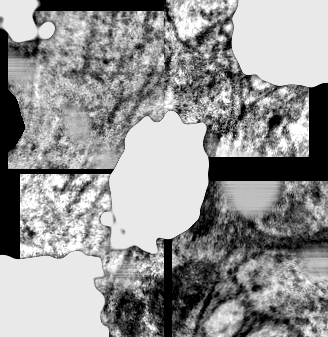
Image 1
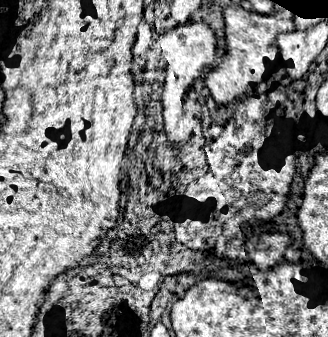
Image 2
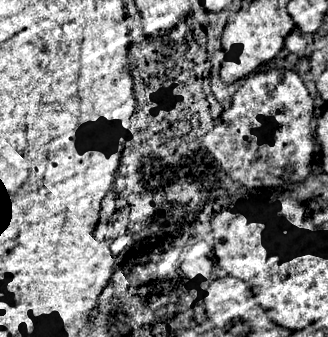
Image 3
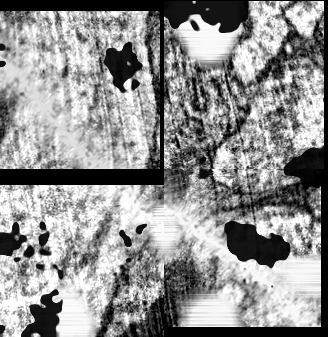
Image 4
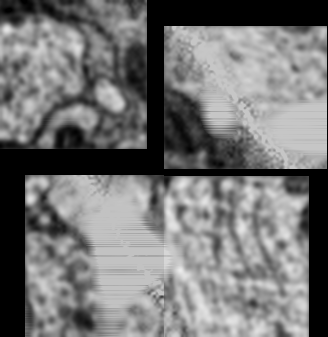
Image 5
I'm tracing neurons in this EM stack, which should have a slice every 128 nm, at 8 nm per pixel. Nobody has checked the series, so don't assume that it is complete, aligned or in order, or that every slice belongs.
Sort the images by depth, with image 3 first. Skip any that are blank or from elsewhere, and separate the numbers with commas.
3, 1, 5, 4, 2

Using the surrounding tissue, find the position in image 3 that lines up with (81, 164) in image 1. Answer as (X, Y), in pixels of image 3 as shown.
(33, 140)

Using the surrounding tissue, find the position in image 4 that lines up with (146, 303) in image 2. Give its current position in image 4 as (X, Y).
(194, 268)

